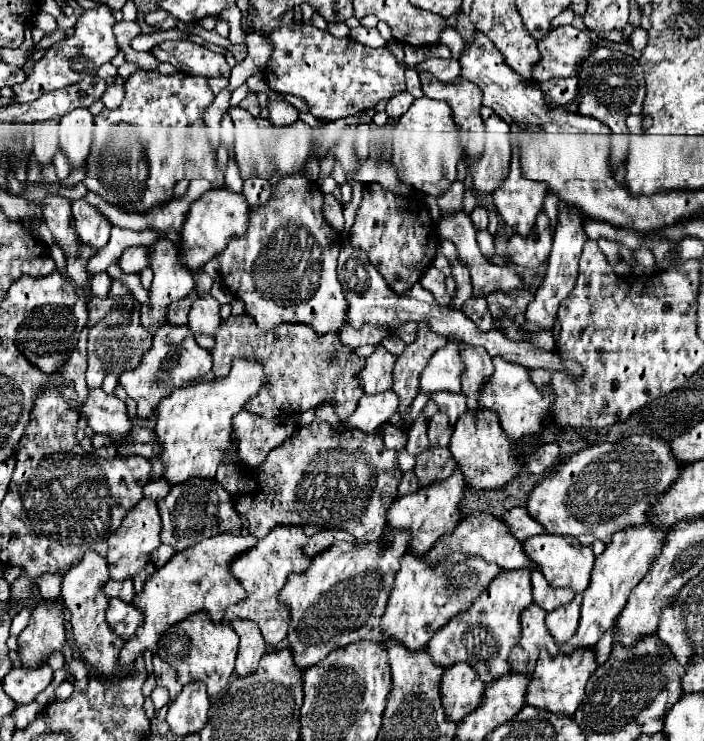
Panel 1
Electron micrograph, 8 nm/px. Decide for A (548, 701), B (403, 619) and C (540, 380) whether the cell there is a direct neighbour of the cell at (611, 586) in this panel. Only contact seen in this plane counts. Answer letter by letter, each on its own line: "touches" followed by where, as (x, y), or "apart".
A: touches (577, 651)
B: apart
C: apart

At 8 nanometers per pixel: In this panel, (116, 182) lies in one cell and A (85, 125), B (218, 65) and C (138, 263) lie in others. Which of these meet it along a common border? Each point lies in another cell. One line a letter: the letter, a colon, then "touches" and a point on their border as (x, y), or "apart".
A: touches (88, 153)
B: touches (193, 74)
C: apart

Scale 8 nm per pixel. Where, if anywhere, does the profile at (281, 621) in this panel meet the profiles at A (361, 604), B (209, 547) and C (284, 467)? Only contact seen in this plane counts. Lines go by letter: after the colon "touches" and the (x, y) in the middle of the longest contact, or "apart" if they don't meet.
A: touches (285, 604)
B: touches (238, 579)
C: touches (289, 525)

